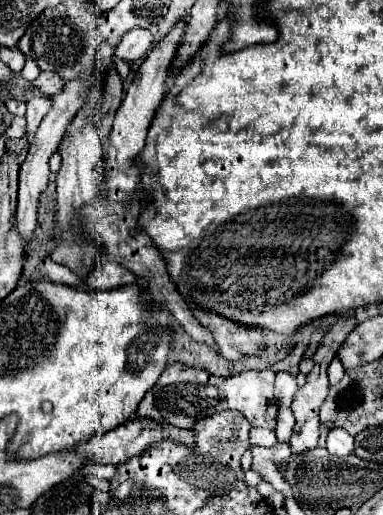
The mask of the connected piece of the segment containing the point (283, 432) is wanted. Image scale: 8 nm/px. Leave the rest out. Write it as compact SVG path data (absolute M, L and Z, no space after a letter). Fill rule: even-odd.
M279 406L277 410L277 442L287 442L291 438L291 430L295 424L295 416L293 410L289 406Z

